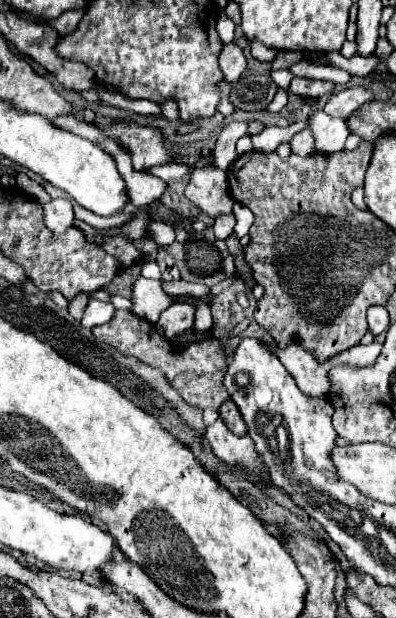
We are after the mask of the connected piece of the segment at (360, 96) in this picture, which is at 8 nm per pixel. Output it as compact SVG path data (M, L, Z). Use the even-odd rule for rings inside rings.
M346 87L344 91L336 93L326 105L324 105L324 113L328 113L330 117L340 117L346 119L354 109L358 109L362 103L374 99L372 91L368 91L366 87Z

